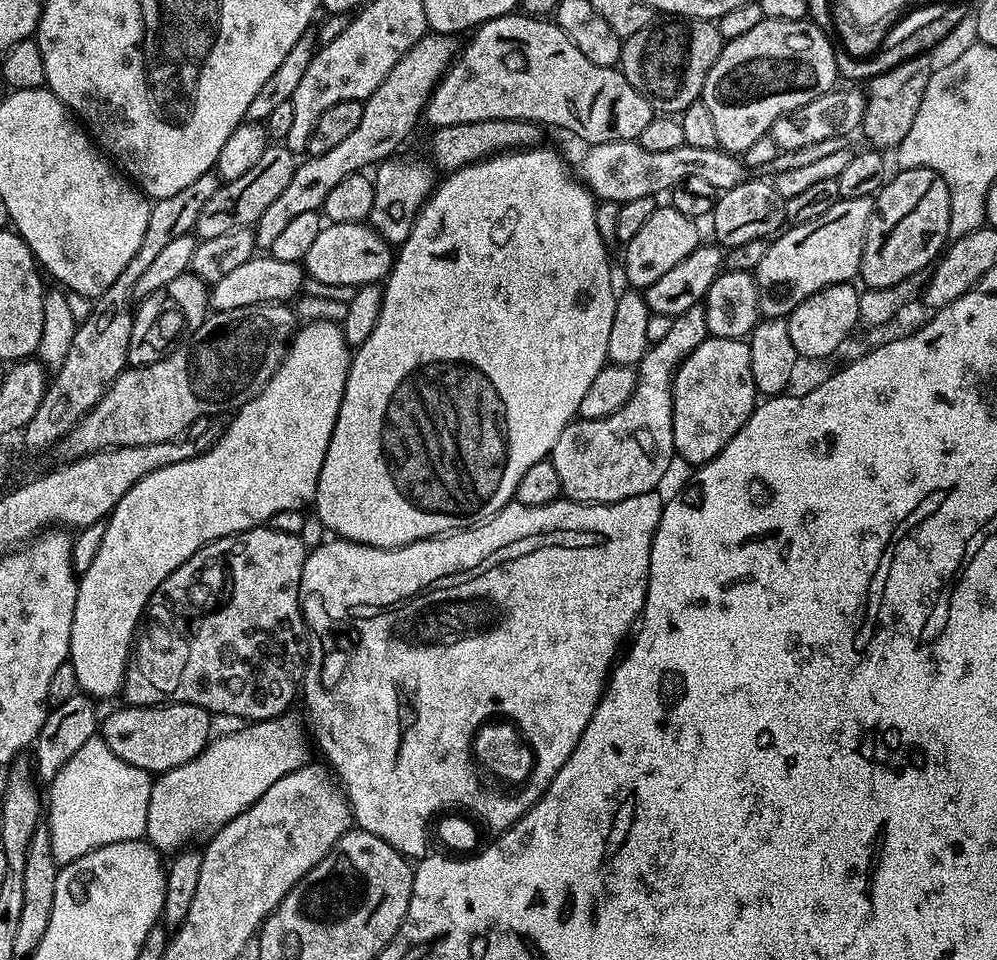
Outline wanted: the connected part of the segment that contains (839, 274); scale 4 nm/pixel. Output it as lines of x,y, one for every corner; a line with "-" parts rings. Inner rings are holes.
873,197
840,199
826,214
814,218
811,222
802,222
785,227
769,243
762,262
754,270
756,277
756,293
761,317
786,318
810,294
822,290
831,284
847,284
855,281
860,274
862,250
866,242
866,226
874,211

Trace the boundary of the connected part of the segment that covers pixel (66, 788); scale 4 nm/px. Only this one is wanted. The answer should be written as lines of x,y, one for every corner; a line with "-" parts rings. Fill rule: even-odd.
99,735
92,736
90,742
58,770
58,774
50,781
52,788
52,805
46,808
46,827
52,836
54,858
63,866
82,858
82,854
90,854
90,850
98,850
102,846
110,846
123,840
138,840
147,833
146,814
150,814
150,790
153,777
138,766
130,766
130,762
122,762
110,746

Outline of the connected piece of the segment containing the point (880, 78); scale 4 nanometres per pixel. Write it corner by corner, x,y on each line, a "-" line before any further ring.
928,54
915,56
867,81
862,132
877,144
873,144
877,149
895,149
896,145
902,142
902,138
910,134
914,114
918,114
918,106
922,106
926,82
930,82
934,71
932,58

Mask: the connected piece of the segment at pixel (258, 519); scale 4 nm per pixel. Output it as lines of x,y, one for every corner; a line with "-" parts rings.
321,320
305,323
293,335
288,351
284,354
284,361
276,367
276,373
272,375
270,382
266,382
266,386
253,400
245,400
240,405
238,411
231,417
233,420
229,422
224,437
209,452
201,451
194,458
190,458
186,462
178,462
174,466
162,466
158,470
146,474
137,484
130,486
130,490
126,490
126,494
121,498
119,504
114,506
110,519
106,523
106,534
102,538
102,546
98,550
98,555
95,556
90,570
86,570
79,577
76,586
76,605
74,606
74,622
72,623
68,655
74,666
74,674
80,680
79,691
81,693
93,698
101,698
100,696
112,696
115,692
117,695
123,689
130,653
133,651
134,641
138,635
138,625
146,615
146,609
152,597
152,589
162,586
162,582
166,582
168,575
174,570
178,570
182,566
182,562
191,558
199,548
203,548
211,540
217,540
223,536
233,536
236,532
245,532
263,525
265,522
271,521
272,516
282,510
307,509
307,504
309,507
315,501
322,462
326,458
326,450
330,446
330,434
334,434
334,422
338,422
338,410
342,406
342,394
346,390
349,363
350,345
346,342
343,327
339,323
331,324

